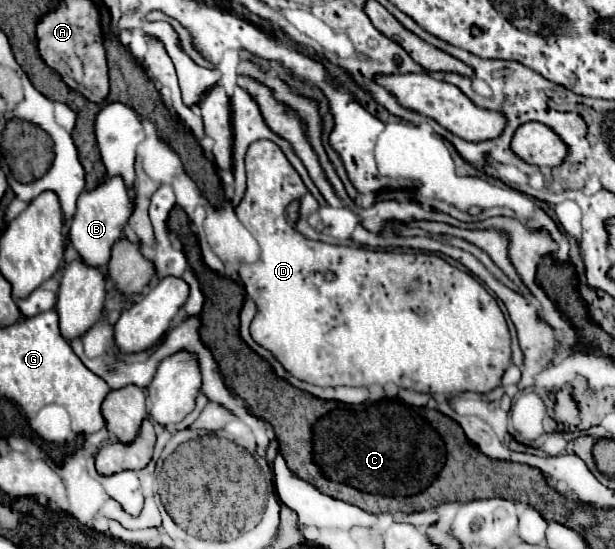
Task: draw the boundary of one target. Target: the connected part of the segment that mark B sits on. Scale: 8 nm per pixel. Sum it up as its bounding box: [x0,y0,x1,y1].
[69,175,135,267]

